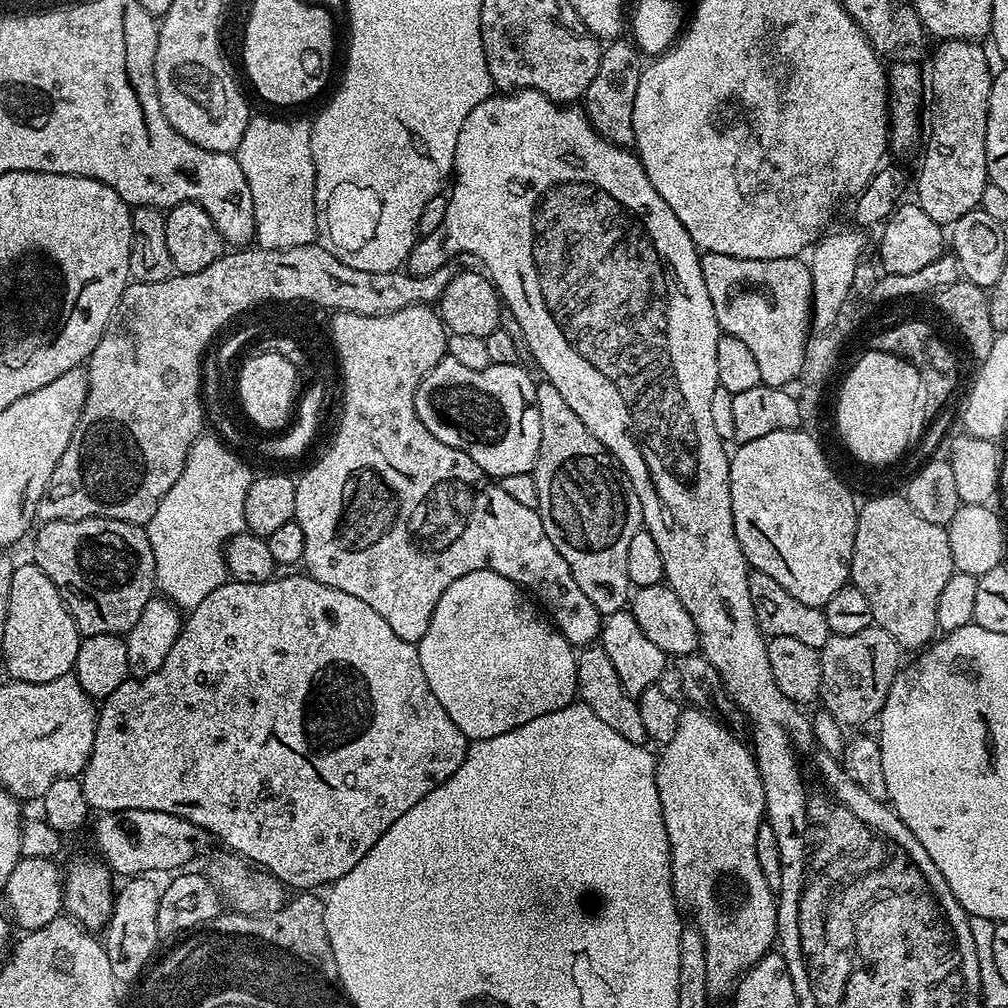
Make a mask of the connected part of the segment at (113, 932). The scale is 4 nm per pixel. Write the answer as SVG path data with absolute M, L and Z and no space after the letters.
M147 875L134 876L125 879L121 883L124 885L115 889L112 916L108 919L108 927L102 932L102 943L110 962L110 970L115 970L116 975L124 979L136 975L141 965L157 955L156 943L162 940L158 930L158 902L162 888L152 880L155 879Z

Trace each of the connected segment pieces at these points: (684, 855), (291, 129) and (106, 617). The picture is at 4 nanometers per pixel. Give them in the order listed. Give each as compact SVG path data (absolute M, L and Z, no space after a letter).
M685 707L678 718L678 730L674 738L663 745L656 761L656 785L658 786L658 798L662 802L662 818L666 826L666 838L670 842L670 858L672 859L672 892L676 896L676 903L685 913L692 915L691 923L702 934L702 942L706 948L706 990L709 997L727 997L736 987L737 980L749 972L766 953L773 951L778 940L776 930L776 901L774 889L766 882L766 874L762 874L762 866L758 866L758 826L765 823L764 811L764 787L760 771L756 765L756 757L753 749L747 743L744 744L728 729L719 719L709 716L701 708Z
M253 115L246 126L246 134L242 134L242 142L236 147L235 157L238 166L242 166L242 174L246 174L246 186L250 186L250 198L254 198L254 222L256 223L255 243L261 248L270 250L286 250L294 246L306 246L317 239L316 235L316 171L314 170L314 158L310 150L311 123L304 120L279 120L276 116Z
M82 518L81 520L45 520L35 529L31 559L40 567L42 574L54 582L68 613L74 618L81 637L94 634L124 636L142 618L146 602L154 599L156 567L154 550L150 550L150 538L139 524L122 522L114 518Z

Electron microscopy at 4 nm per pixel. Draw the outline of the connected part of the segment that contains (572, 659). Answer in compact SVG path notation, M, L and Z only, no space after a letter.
M489 568L462 574L462 578L446 586L446 594L438 598L430 626L418 645L418 658L426 673L426 682L430 682L430 690L434 690L434 698L442 702L442 710L450 714L454 726L462 730L469 742L506 734L506 730L526 726L526 722L534 722L534 718L542 718L542 714L573 703L578 692L577 655L574 645L525 595L519 584Z

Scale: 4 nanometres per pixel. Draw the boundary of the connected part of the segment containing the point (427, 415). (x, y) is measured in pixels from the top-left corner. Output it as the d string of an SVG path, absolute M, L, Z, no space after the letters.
M445 355L444 359L439 360L422 378L422 382L416 391L416 413L422 422L422 426L426 426L426 430L430 430L430 434L434 434L434 438L438 438L438 442L446 442L446 446L454 446L458 450L470 454L470 458L474 458L474 462L478 462L478 466L482 466L482 470L488 476L499 478L506 474L526 474L535 469L536 459L538 458L538 446L540 445L540 423L538 422L536 386L537 381L535 379L531 380L528 377L527 370L520 364L489 364L488 367L482 370L469 370L468 367L454 362L452 356Z

